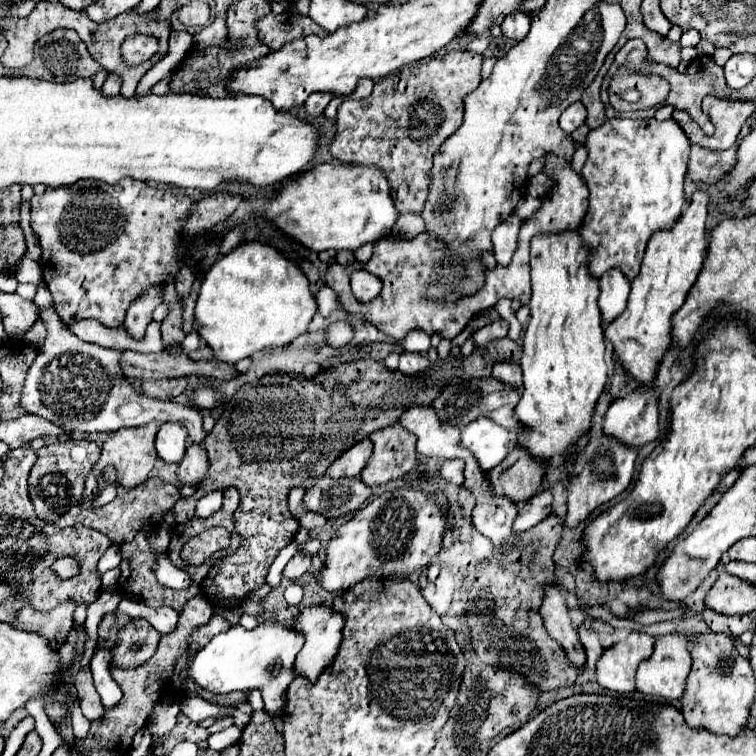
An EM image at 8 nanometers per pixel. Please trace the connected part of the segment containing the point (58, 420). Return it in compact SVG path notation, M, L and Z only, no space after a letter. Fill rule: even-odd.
M54 308L42 312L48 336L44 346L28 370L28 378L22 388L20 404L28 414L38 414L68 432L116 432L124 426L142 426L152 420L166 424L182 424L190 440L196 444L204 442L202 414L194 408L180 406L174 402L162 402L136 394L134 386L120 374L120 352L102 348L98 344L82 342L68 332L66 324L60 322Z

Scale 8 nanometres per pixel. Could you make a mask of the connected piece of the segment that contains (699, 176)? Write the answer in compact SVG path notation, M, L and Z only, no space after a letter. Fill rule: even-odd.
M736 146L726 152L690 152L686 178L704 184L720 182L730 170L730 162L734 162L734 150Z

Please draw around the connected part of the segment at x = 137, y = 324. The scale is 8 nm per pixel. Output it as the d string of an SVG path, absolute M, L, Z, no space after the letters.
M152 286L150 290L146 290L144 298L134 302L134 306L130 306L130 310L126 312L124 330L132 338L138 338L138 340L144 338L146 326L152 322L152 312L154 312L154 308L158 304L162 304L162 288L160 286Z

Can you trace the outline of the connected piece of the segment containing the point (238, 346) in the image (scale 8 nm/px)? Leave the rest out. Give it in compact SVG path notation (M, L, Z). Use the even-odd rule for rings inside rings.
M246 242L204 274L194 322L198 336L212 348L216 360L236 364L264 348L290 344L306 332L314 314L316 300L302 270L268 244Z

